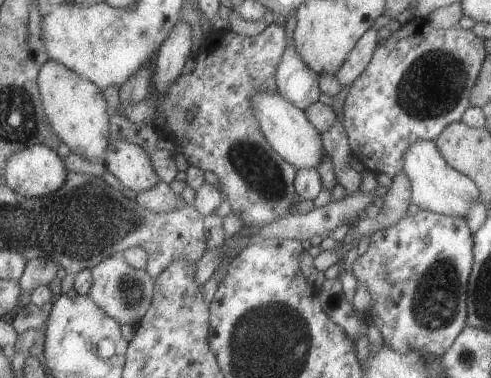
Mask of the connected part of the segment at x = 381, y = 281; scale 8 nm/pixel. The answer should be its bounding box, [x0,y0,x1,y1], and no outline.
[351,209,473,358]

